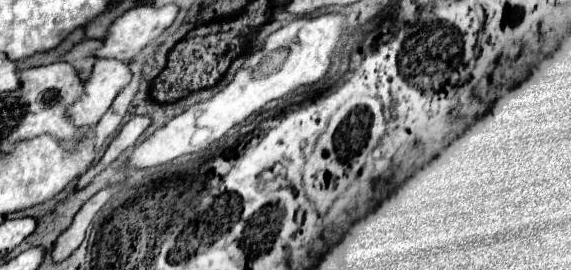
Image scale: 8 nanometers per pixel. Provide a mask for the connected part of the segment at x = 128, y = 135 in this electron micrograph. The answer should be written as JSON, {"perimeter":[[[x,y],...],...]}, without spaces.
{"perimeter":[[[140,115],[140,117],[132,117],[124,127],[122,127],[122,131],[114,137],[114,141],[110,143],[110,147],[106,149],[106,153],[104,153],[104,157],[94,165],[94,167],[90,167],[82,177],[80,177],[80,181],[78,181],[78,187],[82,189],[82,187],[86,187],[98,173],[102,173],[112,161],[116,161],[118,159],[118,155],[122,153],[122,151],[126,151],[128,147],[132,147],[132,145],[136,145],[136,141],[138,141],[138,137],[148,129],[152,125],[152,117],[150,115]]]}

